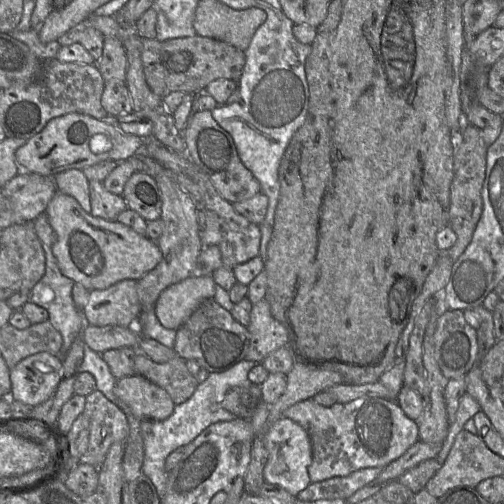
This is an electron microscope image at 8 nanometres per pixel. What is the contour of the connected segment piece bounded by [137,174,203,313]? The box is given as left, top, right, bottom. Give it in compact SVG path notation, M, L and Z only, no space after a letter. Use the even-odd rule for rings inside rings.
M157 174L153 178L157 183L162 199L160 219L163 221L163 232L156 241L161 250L162 259L153 270L137 280L141 313L154 307L163 290L192 275L197 258L203 249L199 235L197 209L191 197L170 176Z

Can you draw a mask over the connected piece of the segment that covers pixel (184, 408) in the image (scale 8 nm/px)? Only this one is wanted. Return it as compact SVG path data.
M244 359L223 372L209 373L207 379L197 386L193 395L186 402L176 405L167 419L163 421L141 420L140 427L144 444L142 474L151 480L160 499L165 494L168 479L168 472L165 470L166 458L179 447L192 442L210 425L236 418L222 407L222 401L230 389L249 382L248 373L255 365L255 362Z

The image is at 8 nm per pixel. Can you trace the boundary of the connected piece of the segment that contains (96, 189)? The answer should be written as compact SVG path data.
M89 181L90 214L108 221L115 221L117 216L128 208L121 195L107 191L103 182Z

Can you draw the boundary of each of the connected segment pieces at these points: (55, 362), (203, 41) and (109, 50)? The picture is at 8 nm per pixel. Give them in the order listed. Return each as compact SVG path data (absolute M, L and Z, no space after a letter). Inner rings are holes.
M47 352L24 358L10 370L12 397L30 406L44 403L61 381L61 367L62 362Z
M202 36L174 38L162 43L165 83L170 92L202 93L212 81L238 80L245 65L244 51L223 41Z
M105 37L103 53L97 67L105 83L125 82L127 57L121 42Z

